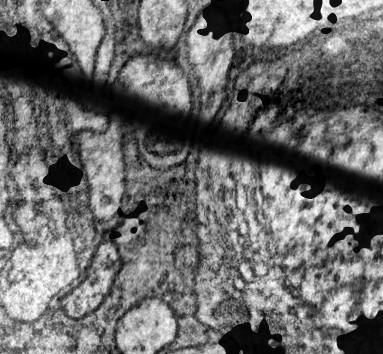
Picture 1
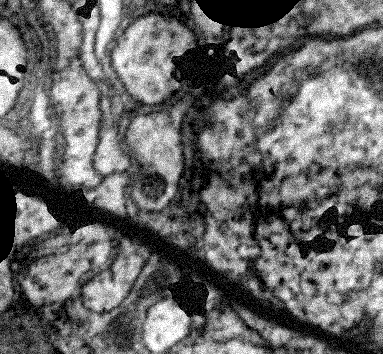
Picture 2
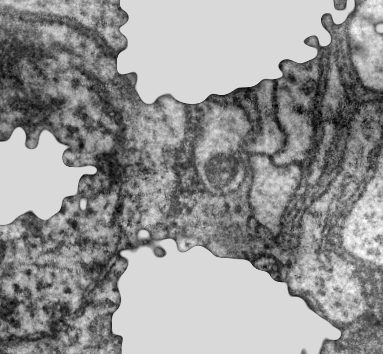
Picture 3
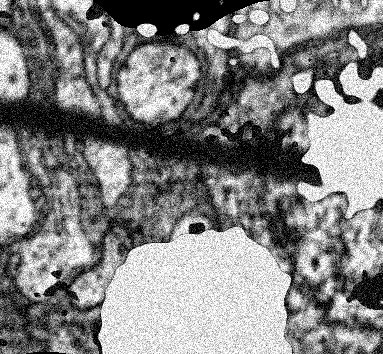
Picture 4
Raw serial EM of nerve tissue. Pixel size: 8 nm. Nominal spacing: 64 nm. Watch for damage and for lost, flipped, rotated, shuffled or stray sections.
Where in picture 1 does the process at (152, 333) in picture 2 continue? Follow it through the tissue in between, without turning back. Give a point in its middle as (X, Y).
(142, 331)

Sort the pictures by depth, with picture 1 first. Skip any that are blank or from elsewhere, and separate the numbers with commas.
1, 4, 3, 2

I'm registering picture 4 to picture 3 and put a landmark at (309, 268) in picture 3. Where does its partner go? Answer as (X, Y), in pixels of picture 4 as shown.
(76, 240)

